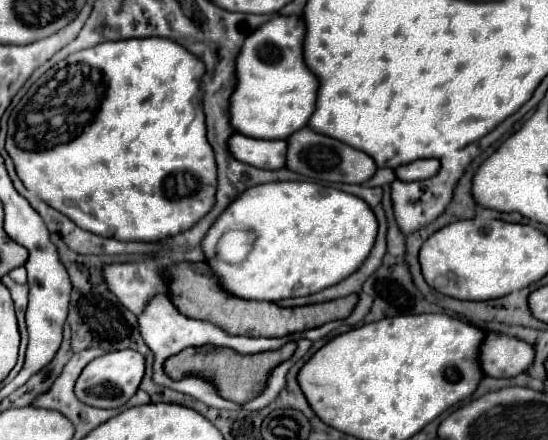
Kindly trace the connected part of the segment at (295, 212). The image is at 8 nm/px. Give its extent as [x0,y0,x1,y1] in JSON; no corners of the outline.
[201,182,379,302]

